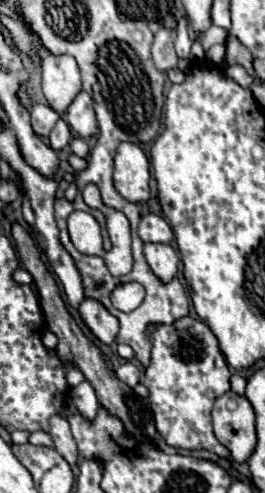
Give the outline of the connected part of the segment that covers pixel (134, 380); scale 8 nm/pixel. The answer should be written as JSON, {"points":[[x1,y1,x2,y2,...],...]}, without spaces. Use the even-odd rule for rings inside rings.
{"points":[[131,362,121,364,121,366,115,370,115,374,117,374,117,378,119,378,121,382,125,382,125,384,131,386,131,388,135,388,135,386,139,384,139,370,137,370,137,366,131,364]]}

